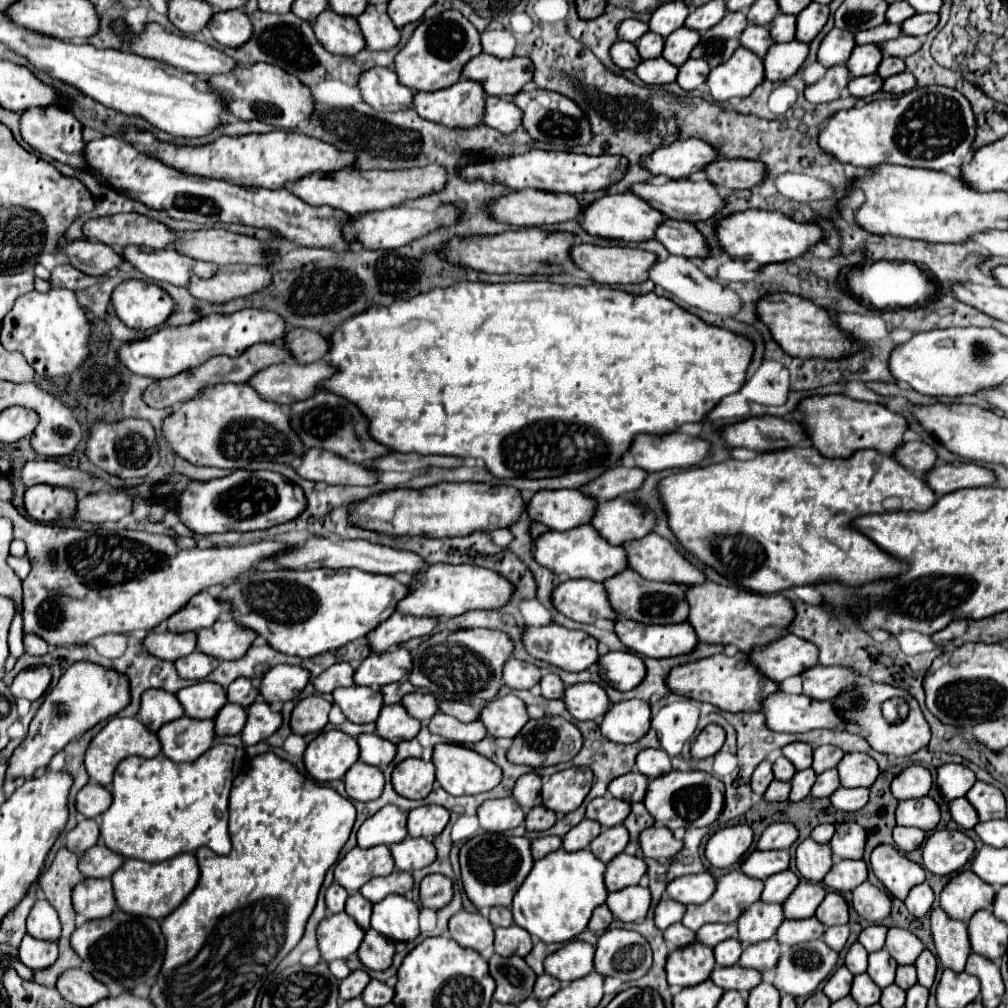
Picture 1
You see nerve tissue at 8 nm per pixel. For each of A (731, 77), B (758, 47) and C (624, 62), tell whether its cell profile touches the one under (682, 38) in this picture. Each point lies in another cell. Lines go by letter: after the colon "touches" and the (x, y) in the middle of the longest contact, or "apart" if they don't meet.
A: apart
B: apart
C: apart

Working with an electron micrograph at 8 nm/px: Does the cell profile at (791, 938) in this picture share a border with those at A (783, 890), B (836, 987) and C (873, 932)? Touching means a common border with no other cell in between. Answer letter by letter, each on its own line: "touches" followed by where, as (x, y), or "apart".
A: apart
B: apart
C: apart

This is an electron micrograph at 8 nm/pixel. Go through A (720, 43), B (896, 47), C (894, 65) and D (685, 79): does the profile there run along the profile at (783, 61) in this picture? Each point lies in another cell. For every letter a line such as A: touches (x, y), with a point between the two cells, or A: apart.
A: apart
B: apart
C: apart
D: apart

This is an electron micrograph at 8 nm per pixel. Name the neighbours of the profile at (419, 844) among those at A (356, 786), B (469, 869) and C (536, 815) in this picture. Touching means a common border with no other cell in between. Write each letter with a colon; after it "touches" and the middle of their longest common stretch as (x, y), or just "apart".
A: apart
B: apart
C: apart

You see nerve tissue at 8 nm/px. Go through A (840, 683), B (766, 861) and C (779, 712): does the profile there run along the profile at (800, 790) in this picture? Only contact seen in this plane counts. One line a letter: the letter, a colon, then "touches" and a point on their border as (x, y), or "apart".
A: apart
B: apart
C: apart

